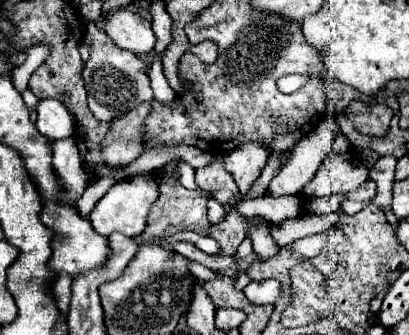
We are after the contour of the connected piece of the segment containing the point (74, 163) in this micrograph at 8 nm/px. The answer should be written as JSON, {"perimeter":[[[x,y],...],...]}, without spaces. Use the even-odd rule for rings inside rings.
{"perimeter":[[[75,138],[53,142],[53,166],[65,188],[65,200],[77,200],[87,188],[87,176],[81,166],[81,154],[75,146]]]}

